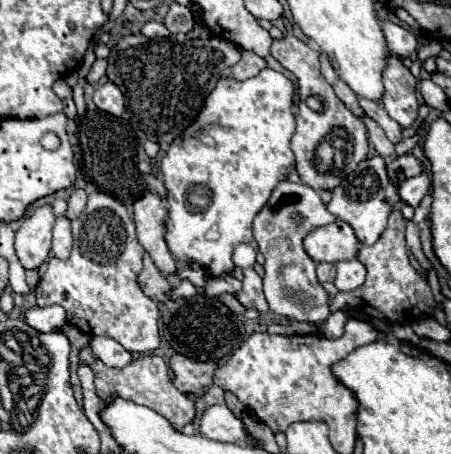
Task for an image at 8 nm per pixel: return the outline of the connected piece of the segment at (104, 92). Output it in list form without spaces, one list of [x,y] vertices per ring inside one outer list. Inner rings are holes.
[[[105,83],[105,85],[97,87],[95,93],[93,93],[93,103],[101,111],[111,113],[113,117],[121,117],[121,113],[125,111],[125,107],[123,107],[123,93],[113,83]]]

